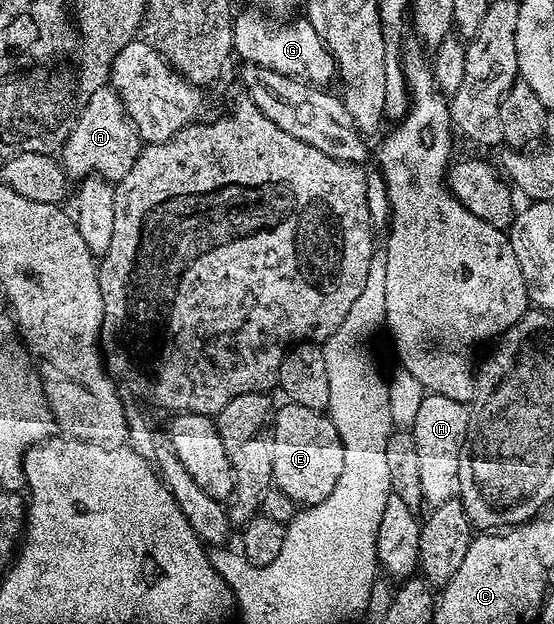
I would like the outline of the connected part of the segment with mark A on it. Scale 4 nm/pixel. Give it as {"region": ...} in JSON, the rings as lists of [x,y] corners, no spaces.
{"region":[[[107,85],[96,89],[84,105],[72,133],[60,152],[60,162],[66,169],[67,176],[76,177],[81,181],[90,176],[117,181],[124,178],[136,165],[138,155],[144,144],[138,137],[138,130],[126,115],[122,99],[114,92],[114,88]]]}

